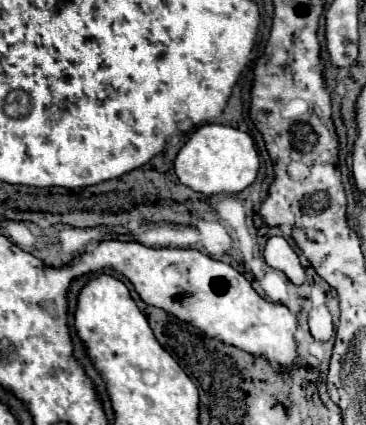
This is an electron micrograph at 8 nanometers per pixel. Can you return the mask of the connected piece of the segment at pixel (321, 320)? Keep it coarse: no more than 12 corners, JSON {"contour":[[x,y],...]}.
{"contour":[[324,308],[310,312],[310,326],[316,340],[334,336],[332,316]]}

